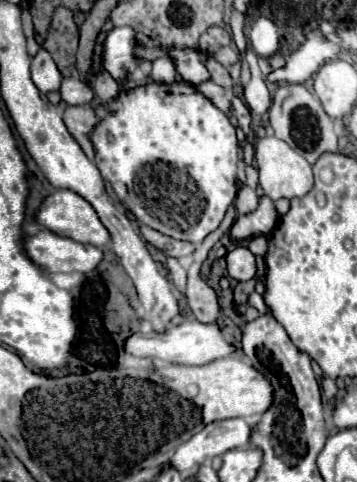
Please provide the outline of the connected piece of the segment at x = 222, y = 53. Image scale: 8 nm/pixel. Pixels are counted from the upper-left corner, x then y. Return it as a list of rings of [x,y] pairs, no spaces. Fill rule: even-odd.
[[[222,47],[222,49],[218,49],[216,53],[214,53],[214,59],[218,61],[218,63],[222,63],[224,67],[230,67],[230,65],[234,65],[236,61],[238,61],[238,51],[234,49],[234,47]]]

